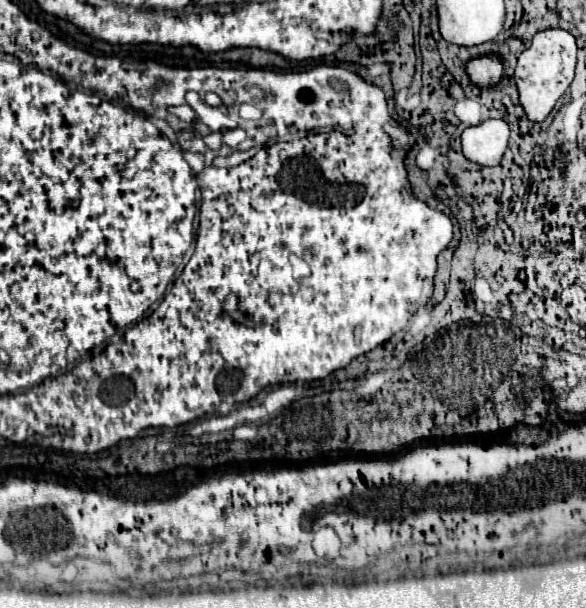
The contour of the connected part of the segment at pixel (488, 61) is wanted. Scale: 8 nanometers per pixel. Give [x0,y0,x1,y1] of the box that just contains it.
[467,56,503,86]

